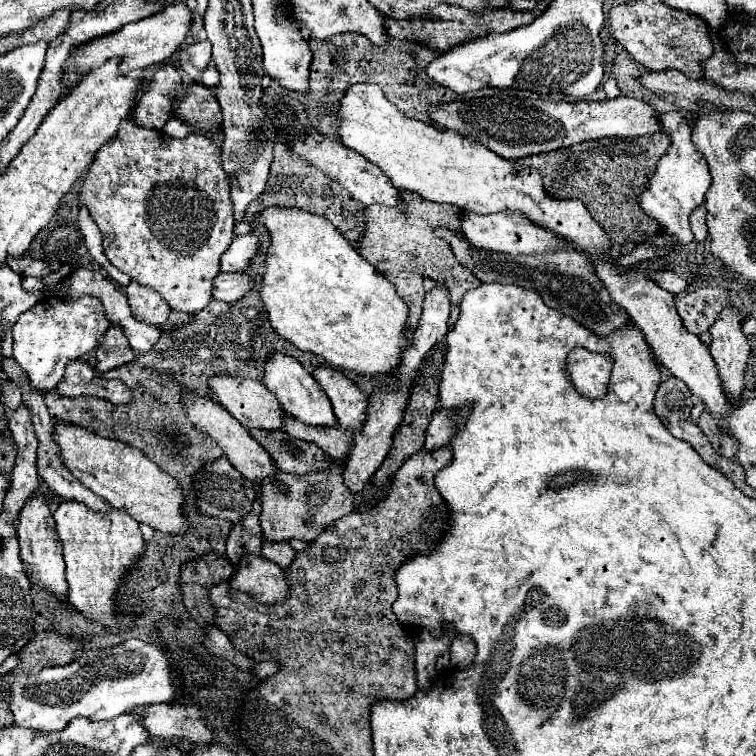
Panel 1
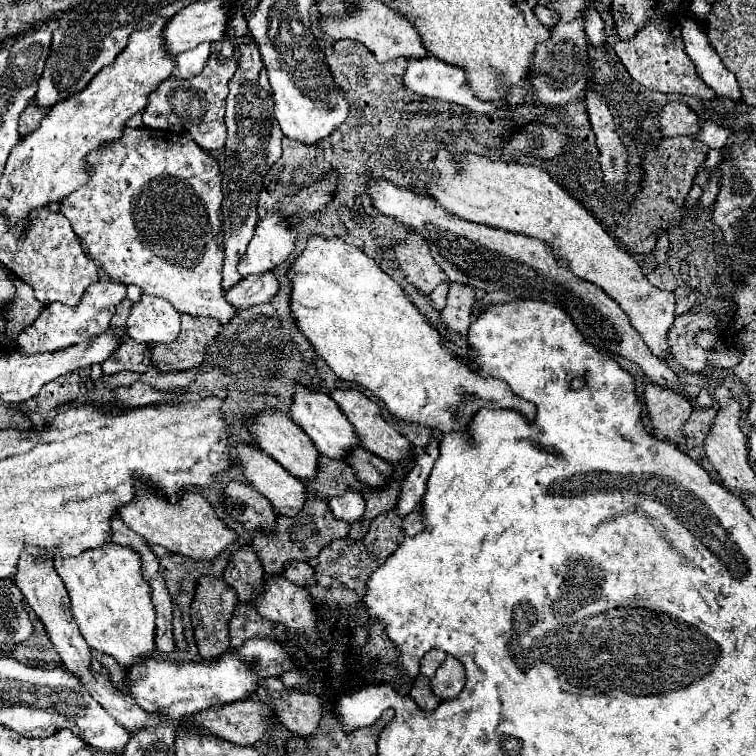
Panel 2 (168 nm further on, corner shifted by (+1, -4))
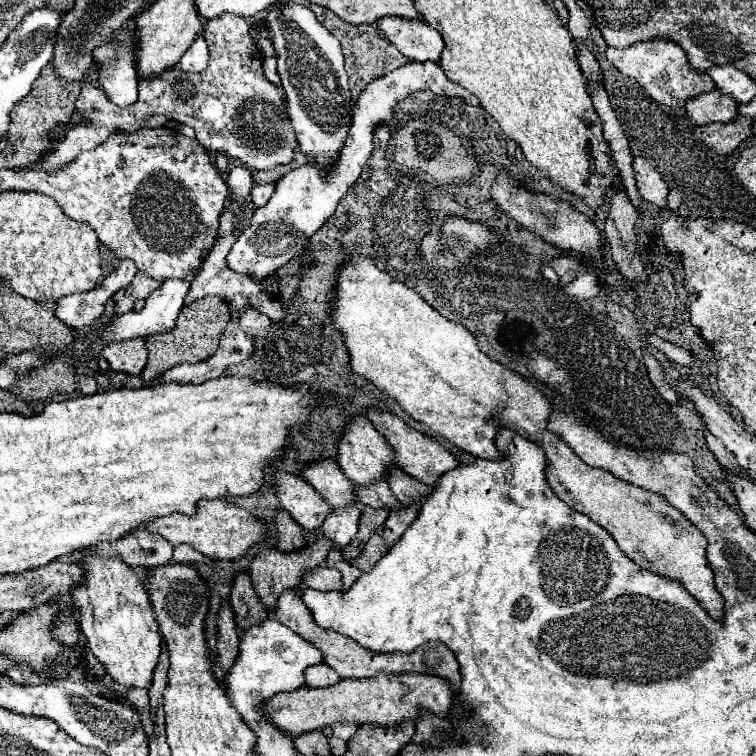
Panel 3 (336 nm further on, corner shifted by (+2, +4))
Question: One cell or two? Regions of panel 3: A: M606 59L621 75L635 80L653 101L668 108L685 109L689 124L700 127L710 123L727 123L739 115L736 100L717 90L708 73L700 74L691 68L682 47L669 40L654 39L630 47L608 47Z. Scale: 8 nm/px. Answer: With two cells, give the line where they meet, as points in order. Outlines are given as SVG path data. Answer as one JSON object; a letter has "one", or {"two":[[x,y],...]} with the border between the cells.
{"A":{"two":[[714,87],[694,95],[684,105],[685,108]]}}

